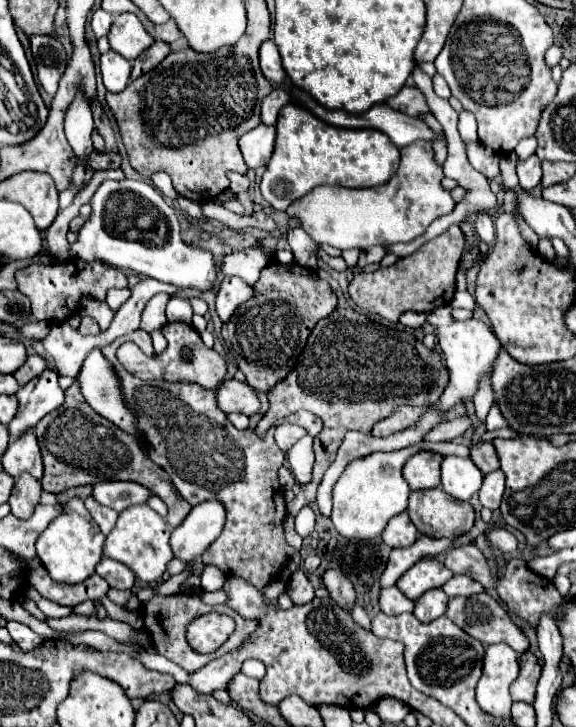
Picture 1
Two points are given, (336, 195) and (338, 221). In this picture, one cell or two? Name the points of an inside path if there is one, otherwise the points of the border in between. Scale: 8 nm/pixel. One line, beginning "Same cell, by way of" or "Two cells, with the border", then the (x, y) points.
Same cell, by way of (338, 208)

